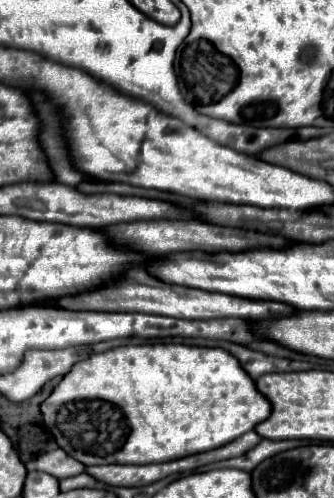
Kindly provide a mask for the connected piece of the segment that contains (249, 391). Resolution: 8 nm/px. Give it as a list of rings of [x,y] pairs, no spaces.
[[[123,345],[105,353],[95,353],[53,389],[41,405],[43,421],[59,447],[85,465],[101,463],[163,463],[197,455],[213,447],[223,447],[253,431],[271,415],[269,399],[257,391],[251,375],[233,355],[221,347],[191,345]]]

